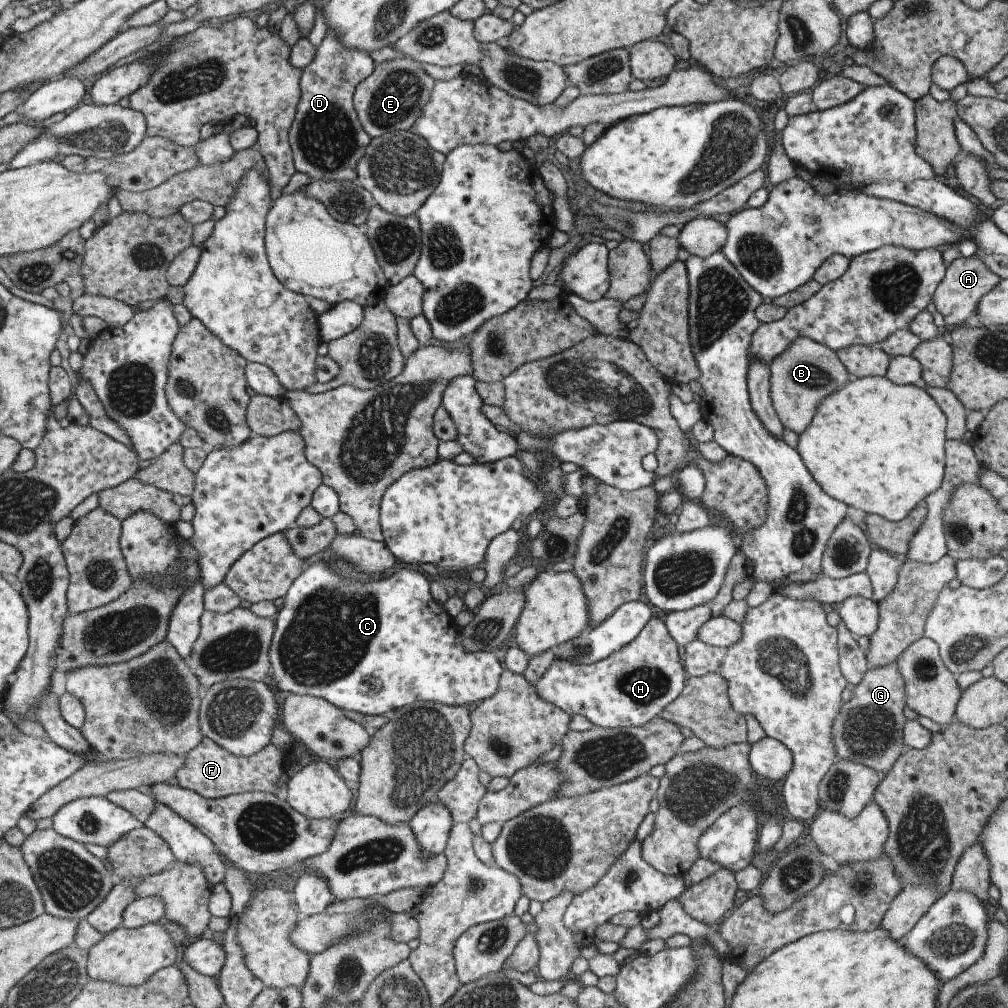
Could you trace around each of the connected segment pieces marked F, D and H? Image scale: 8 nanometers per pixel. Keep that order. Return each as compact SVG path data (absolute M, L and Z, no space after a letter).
M200 737L199 744L184 756L184 764L177 769L174 776L178 785L190 791L195 791L206 799L216 799L227 795L243 793L269 793L279 796L276 782L284 774L283 762L289 753L281 751L275 745L265 745L259 752L248 757L238 757L228 753L215 741Z
M330 29L316 48L313 59L301 69L299 83L299 98L295 116L288 128L288 145L291 149L292 163L297 172L303 172L311 181L355 182L356 164L364 155L365 147L372 139L360 125L352 105L352 94L355 87L372 73L374 62L369 54L357 49L347 49L336 38Z
M652 616L645 626L639 631L639 634L630 640L627 644L624 644L621 648L610 652L607 656L604 656L602 659L596 660L592 663L574 663L570 660L563 659L553 659L552 663L547 667L547 670L531 685L535 692L539 695L541 700L560 708L563 712L566 712L568 715L581 715L583 718L586 718L589 722L589 725L597 725L603 728L612 729L615 727L640 727L644 724L647 724L649 720L655 717L660 717L660 712L669 704L684 687L684 684L687 679L687 674L684 672L684 668L679 662L679 656L677 655L676 642L669 636L667 629L663 622L657 619L655 616Z

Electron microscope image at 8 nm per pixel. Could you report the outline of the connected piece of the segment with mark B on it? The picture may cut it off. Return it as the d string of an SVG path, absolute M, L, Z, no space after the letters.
M805 337L793 339L783 352L773 358L768 369L772 407L782 426L795 434L809 424L820 400L839 391L852 379L835 351Z

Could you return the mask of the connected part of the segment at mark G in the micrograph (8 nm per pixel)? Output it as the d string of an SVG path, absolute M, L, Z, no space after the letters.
M894 662L866 670L833 719L830 736L835 761L853 761L873 769L880 777L885 776L904 745L902 727L907 719L903 715L903 705L904 680Z

